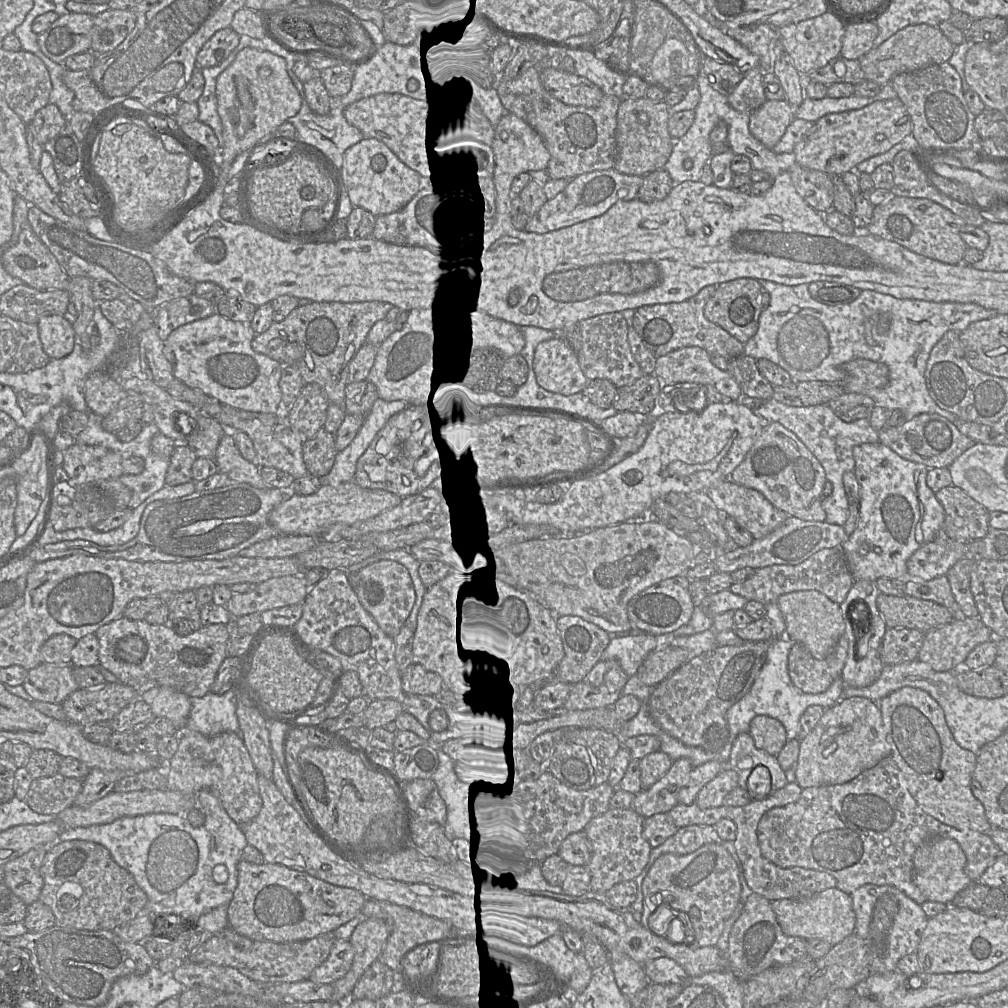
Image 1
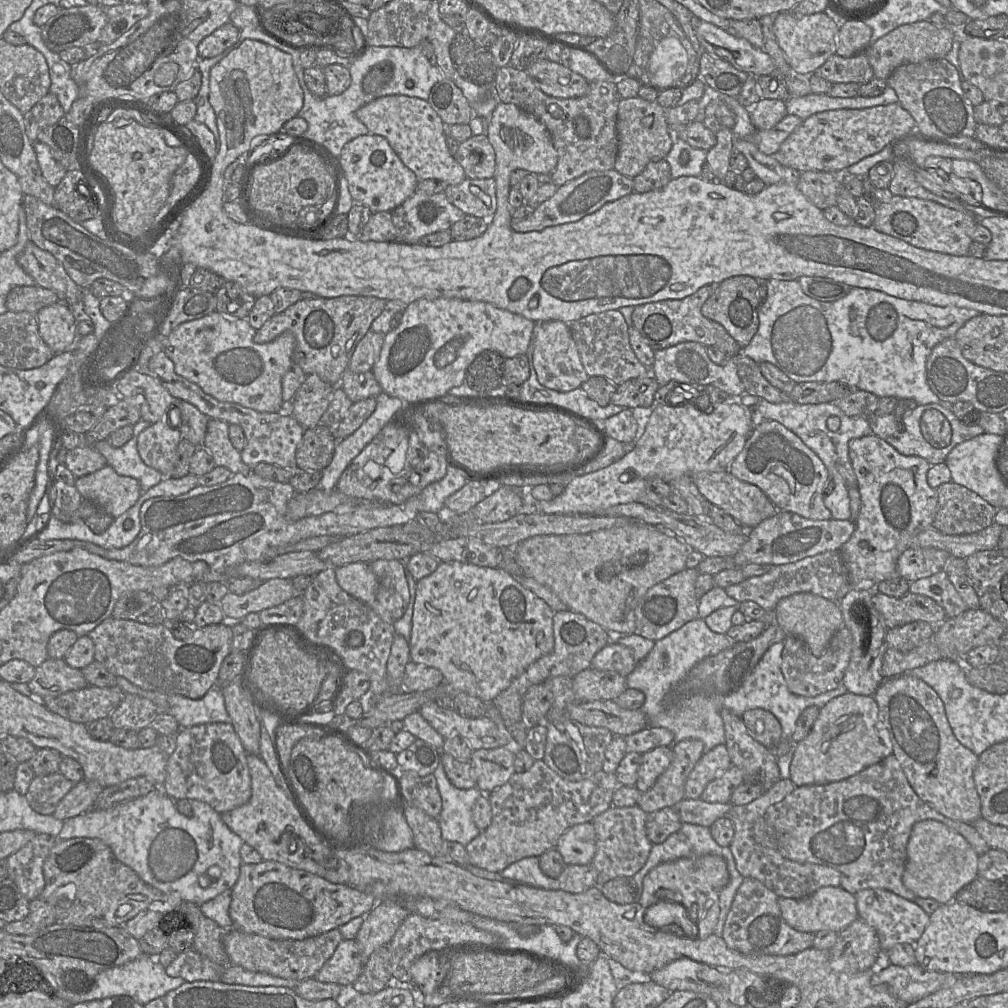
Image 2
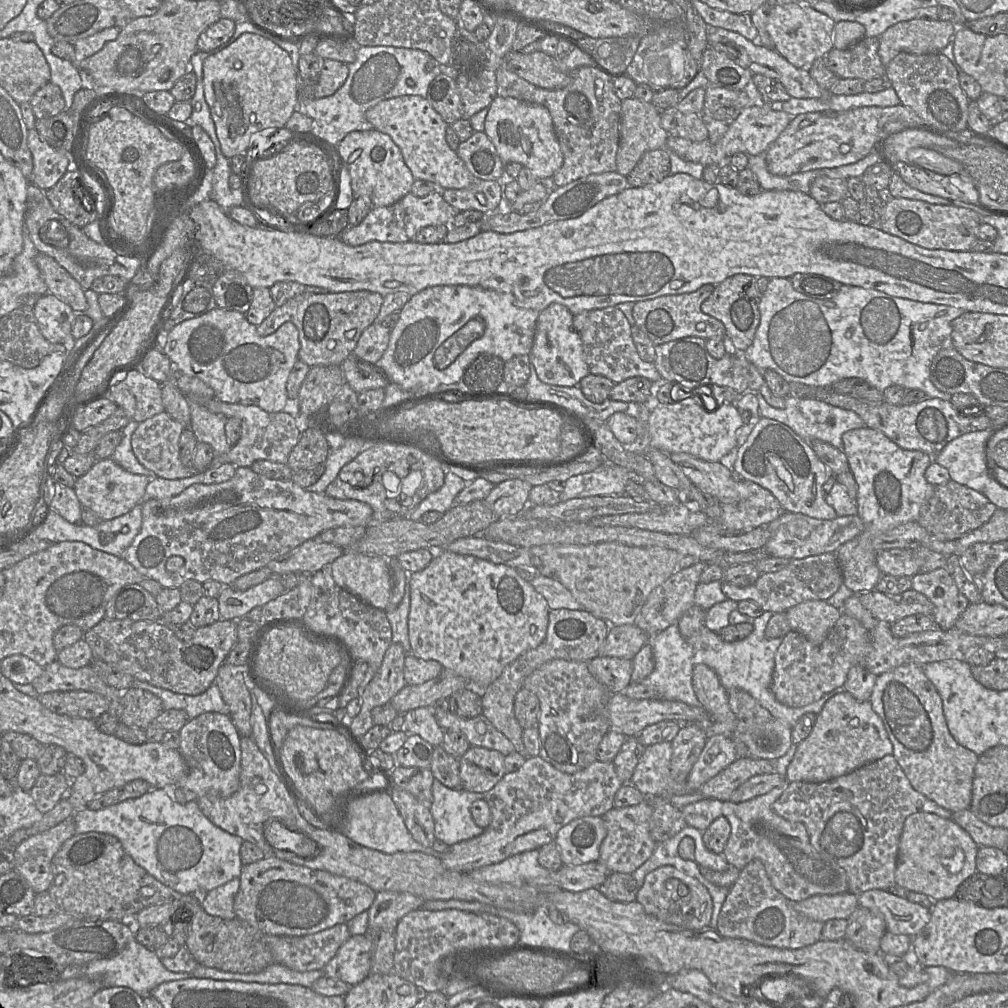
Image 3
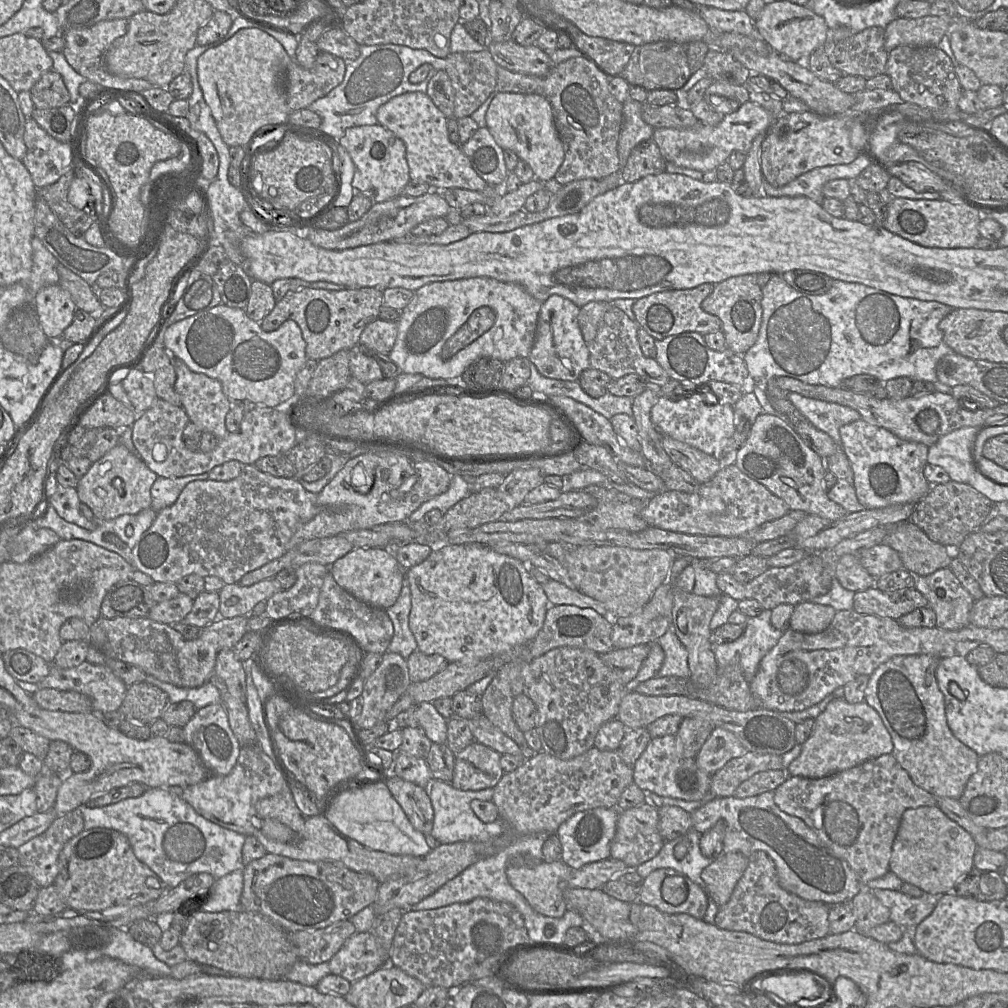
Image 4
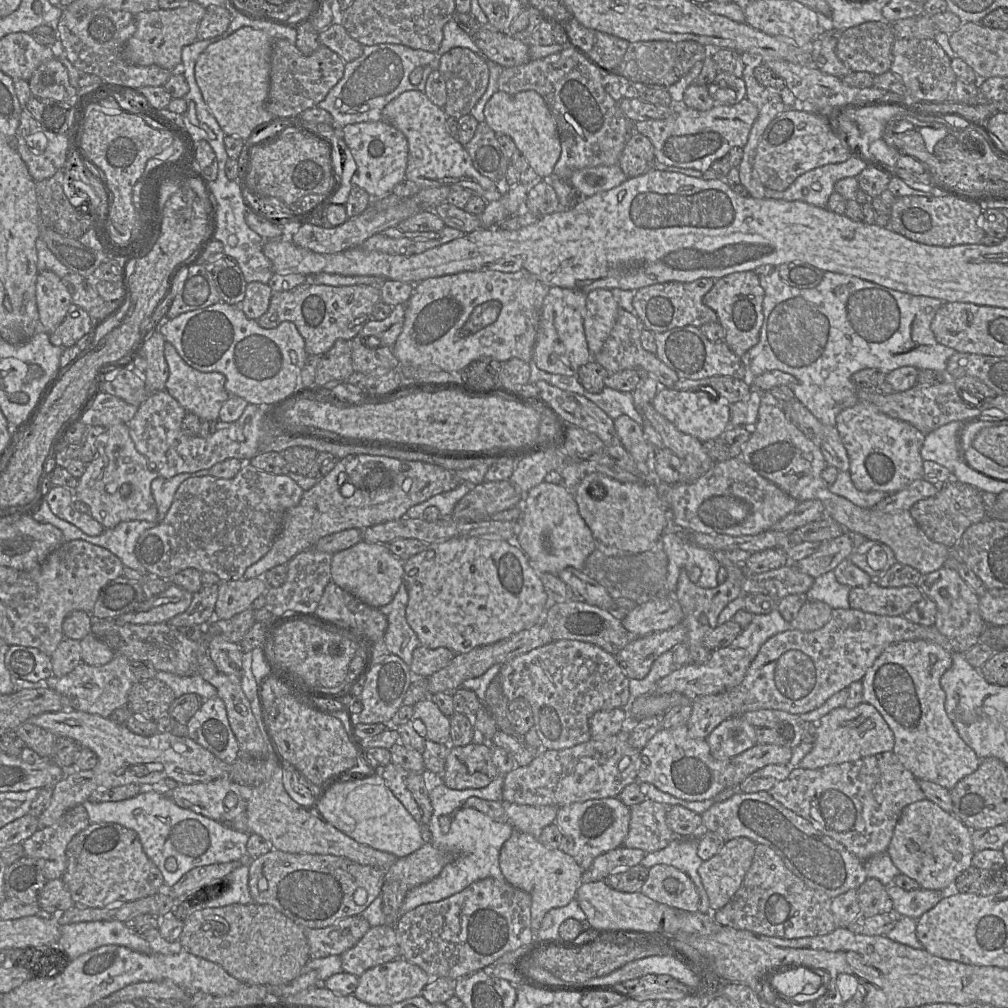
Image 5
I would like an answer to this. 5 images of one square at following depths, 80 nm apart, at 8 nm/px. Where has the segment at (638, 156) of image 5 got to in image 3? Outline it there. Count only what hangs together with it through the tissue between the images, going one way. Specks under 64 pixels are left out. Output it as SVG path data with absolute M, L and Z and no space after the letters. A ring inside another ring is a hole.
M666 148L646 152L626 177L630 187L643 187L662 181L670 173L670 159Z

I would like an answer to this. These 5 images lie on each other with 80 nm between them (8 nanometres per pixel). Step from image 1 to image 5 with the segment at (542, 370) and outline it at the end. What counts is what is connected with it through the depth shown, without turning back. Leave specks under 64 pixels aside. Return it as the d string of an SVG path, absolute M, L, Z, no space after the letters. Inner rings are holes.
M553 286L544 298L532 361L548 373L576 376L578 369L592 359L584 333L584 311L588 293Z

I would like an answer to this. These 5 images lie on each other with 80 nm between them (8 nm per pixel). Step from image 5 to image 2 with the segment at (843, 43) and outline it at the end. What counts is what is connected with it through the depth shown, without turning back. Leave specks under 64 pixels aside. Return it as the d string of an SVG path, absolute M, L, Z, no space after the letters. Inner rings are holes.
M861 51L850 57L843 57L835 53L814 73L832 84L850 82L864 84L874 78L866 51Z

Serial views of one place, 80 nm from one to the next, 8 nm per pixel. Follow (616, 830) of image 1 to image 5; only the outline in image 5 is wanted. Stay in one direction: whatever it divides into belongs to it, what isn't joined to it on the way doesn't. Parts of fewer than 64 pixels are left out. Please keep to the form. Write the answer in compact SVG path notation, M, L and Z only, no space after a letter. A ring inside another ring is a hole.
M650 799L630 807L629 830L623 846L645 853L668 846L675 836L666 823L667 809L667 806Z

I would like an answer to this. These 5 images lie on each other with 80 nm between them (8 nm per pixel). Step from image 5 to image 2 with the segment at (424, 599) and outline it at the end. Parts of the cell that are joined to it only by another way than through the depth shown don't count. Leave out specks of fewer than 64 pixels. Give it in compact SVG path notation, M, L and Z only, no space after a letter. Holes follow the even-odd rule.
M459 561L439 562L437 569L430 575L416 582L416 596L413 607L412 630L409 642L410 660L438 669L443 680L454 688L454 693L464 692L486 703L505 690L512 680L520 675L532 663L549 654L554 648L553 616L554 611L532 591L524 588L508 573L499 568L480 567Z

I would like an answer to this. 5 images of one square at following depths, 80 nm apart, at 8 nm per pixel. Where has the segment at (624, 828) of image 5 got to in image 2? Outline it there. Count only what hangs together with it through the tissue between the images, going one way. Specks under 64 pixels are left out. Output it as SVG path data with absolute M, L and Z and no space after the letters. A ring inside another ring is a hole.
M591 822L569 828L558 839L557 851L566 865L591 863L596 852L596 834Z

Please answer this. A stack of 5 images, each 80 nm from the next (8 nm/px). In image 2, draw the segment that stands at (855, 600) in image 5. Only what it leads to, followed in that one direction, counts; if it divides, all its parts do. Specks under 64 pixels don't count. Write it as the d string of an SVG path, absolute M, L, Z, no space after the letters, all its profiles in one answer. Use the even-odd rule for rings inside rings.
M876 592L872 597L872 603L883 616L887 628L915 621L939 625L947 618L944 609L933 599L911 592L902 597Z

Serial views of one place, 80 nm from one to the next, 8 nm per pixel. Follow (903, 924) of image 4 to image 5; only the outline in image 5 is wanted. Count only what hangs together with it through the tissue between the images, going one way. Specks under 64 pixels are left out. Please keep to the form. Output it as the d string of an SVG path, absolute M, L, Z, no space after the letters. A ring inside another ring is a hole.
M895 884L886 887L893 902L893 914L895 916L908 916L916 920L946 897L949 891L929 890L922 887L908 891Z

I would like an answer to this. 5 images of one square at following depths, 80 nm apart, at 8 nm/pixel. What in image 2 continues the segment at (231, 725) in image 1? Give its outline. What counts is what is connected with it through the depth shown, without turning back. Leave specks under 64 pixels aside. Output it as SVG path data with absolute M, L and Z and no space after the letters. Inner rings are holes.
M215 684L199 699L166 694L169 703L168 714L177 720L181 728L208 723L231 723L221 688Z

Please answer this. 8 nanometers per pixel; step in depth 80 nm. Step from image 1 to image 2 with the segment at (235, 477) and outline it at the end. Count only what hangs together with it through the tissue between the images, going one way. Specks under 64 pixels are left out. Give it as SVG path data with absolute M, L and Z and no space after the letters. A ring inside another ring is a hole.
M210 419L203 445L211 453L216 466L225 467L232 474L249 474L252 471L252 468L243 462L240 451L232 445L229 424L226 422Z

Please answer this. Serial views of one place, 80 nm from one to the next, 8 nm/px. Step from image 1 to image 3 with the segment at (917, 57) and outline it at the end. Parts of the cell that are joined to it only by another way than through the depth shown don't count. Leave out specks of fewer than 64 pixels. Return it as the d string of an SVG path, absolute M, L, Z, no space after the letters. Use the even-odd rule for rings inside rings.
M914 18L888 27L879 36L878 54L886 65L900 52L914 54L941 52L957 26L952 21Z

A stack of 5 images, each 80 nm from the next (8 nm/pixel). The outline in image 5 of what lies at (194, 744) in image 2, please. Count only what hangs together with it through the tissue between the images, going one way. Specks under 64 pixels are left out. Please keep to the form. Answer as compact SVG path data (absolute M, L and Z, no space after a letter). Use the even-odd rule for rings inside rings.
M218 697L210 698L187 723L188 737L210 751L227 764L232 764L240 756L240 747L228 722L225 704Z

